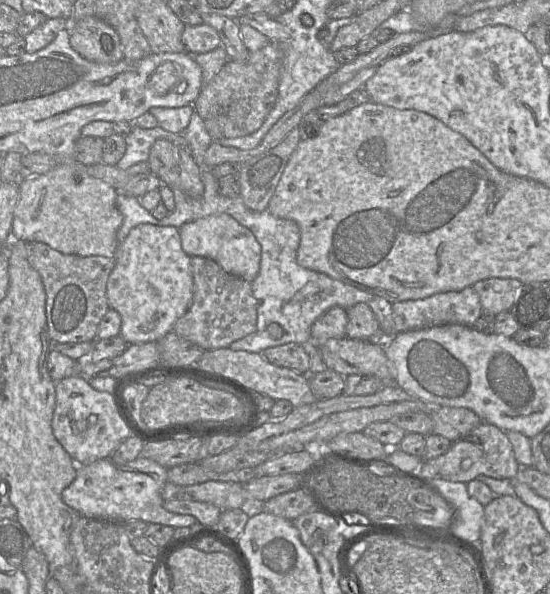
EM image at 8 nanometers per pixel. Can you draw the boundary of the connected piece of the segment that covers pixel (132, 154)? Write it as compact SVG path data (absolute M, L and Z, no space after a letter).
M132 125L131 132L124 139L126 150L117 163L117 167L122 170L127 170L140 162L148 162L150 149L159 139L168 140L177 147L187 147L186 140L180 134L168 132L159 126L153 129L143 129Z

